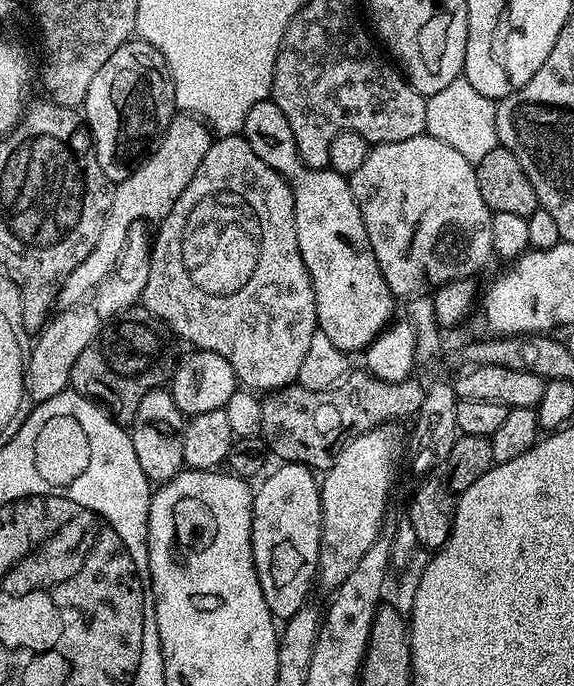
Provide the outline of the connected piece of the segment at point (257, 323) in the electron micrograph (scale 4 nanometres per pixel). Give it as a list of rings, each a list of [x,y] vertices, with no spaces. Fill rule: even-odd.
[[[243,135],[213,139],[210,150],[206,150],[206,158],[202,158],[202,166],[198,166],[194,178],[190,178],[190,186],[182,190],[178,202],[174,202],[174,210],[170,210],[170,214],[166,214],[166,218],[159,221],[157,228],[160,229],[154,232],[152,240],[150,278],[146,278],[143,307],[148,308],[150,314],[167,324],[177,337],[180,335],[182,339],[189,340],[193,349],[222,354],[222,358],[226,358],[226,362],[234,366],[237,381],[245,389],[268,394],[273,390],[289,387],[299,377],[302,362],[306,359],[306,350],[310,350],[310,338],[314,338],[318,325],[312,275],[306,270],[306,262],[302,262],[302,254],[298,250],[298,234],[294,226],[294,194],[284,176],[278,174],[278,170],[266,166],[266,162],[262,162],[262,158],[254,154],[250,142],[246,142]]]

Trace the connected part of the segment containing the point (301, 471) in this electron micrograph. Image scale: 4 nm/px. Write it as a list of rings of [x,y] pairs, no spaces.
[[[287,462],[281,463],[276,467],[280,468],[274,469],[270,474],[268,472],[259,481],[259,483],[261,482],[260,488],[258,484],[252,498],[252,553],[254,554],[254,566],[258,574],[258,582],[262,586],[262,598],[266,598],[266,606],[270,606],[273,617],[277,621],[283,622],[289,620],[298,609],[305,607],[309,603],[308,591],[311,590],[312,584],[314,588],[314,581],[317,579],[320,566],[318,554],[320,553],[320,543],[322,542],[322,506],[320,505],[320,480],[313,469],[308,468],[305,464],[290,464]]]

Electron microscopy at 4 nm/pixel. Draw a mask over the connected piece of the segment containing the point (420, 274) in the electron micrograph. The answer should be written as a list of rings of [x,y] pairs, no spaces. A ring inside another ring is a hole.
[[[427,134],[423,136],[415,136],[414,138],[406,138],[406,142],[386,142],[385,144],[373,144],[369,147],[366,154],[366,162],[362,162],[362,166],[358,166],[358,170],[354,170],[354,174],[348,177],[348,185],[354,194],[354,202],[358,202],[358,210],[362,214],[362,222],[366,226],[366,234],[370,238],[370,246],[374,250],[374,258],[378,258],[378,270],[382,270],[382,278],[386,278],[386,286],[390,286],[393,297],[400,298],[400,296],[420,296],[423,292],[431,293],[433,290],[441,288],[443,284],[448,284],[451,280],[466,280],[475,277],[476,271],[487,262],[488,259],[493,259],[494,253],[492,250],[492,217],[493,212],[488,209],[486,202],[482,198],[482,190],[478,190],[478,178],[476,177],[476,169],[474,164],[468,161],[453,146],[447,145],[446,142],[439,141]]]

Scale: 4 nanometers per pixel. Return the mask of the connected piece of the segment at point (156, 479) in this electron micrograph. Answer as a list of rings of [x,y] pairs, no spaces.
[[[167,387],[155,388],[150,390],[142,398],[142,402],[138,402],[138,410],[134,414],[130,425],[130,435],[134,442],[134,454],[138,454],[138,466],[142,466],[142,474],[146,474],[146,478],[153,485],[159,486],[172,480],[185,467],[184,462],[184,425],[186,417],[183,412],[178,410],[178,406],[174,402],[171,391]]]

